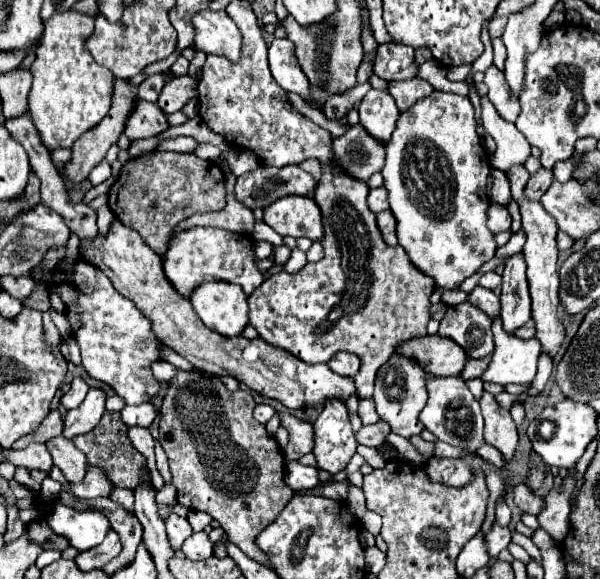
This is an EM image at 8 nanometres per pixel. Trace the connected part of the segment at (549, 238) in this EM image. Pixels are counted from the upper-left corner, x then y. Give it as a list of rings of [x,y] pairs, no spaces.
[[[524,165],[518,167],[510,167],[508,171],[504,171],[508,181],[510,181],[510,189],[512,189],[512,199],[518,203],[520,207],[520,215],[522,215],[522,229],[526,233],[526,245],[524,245],[524,257],[526,257],[526,265],[528,265],[528,283],[530,283],[530,299],[532,299],[532,319],[536,323],[536,339],[542,345],[542,353],[548,353],[550,357],[554,357],[566,337],[566,329],[562,325],[562,321],[558,319],[558,275],[556,275],[556,259],[558,259],[558,249],[556,249],[556,233],[558,233],[558,225],[552,219],[550,213],[546,213],[546,209],[534,201],[528,199],[524,195],[526,183],[530,173],[526,171]]]

